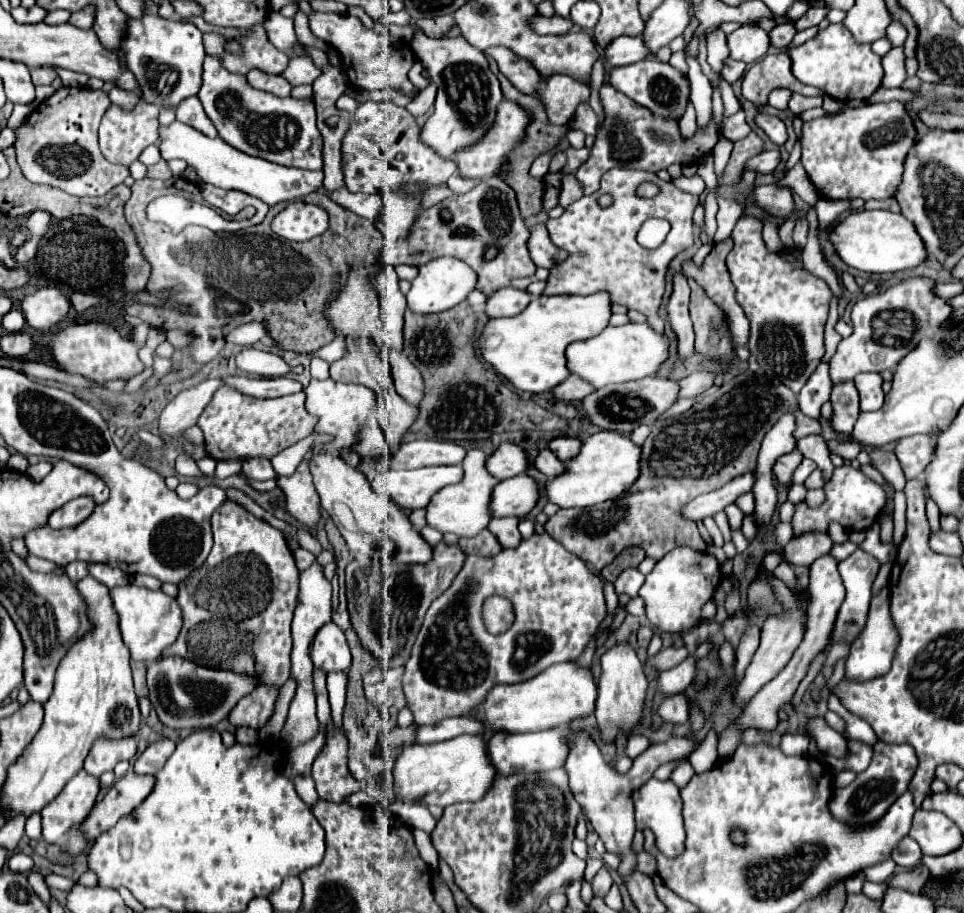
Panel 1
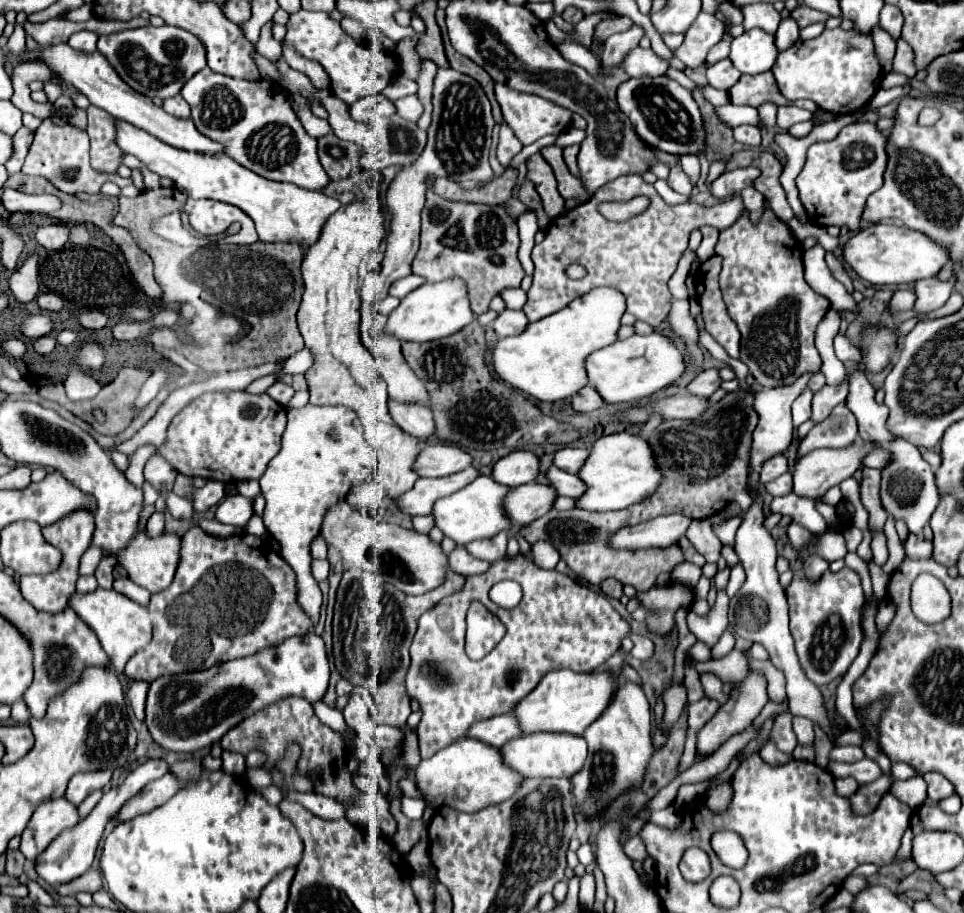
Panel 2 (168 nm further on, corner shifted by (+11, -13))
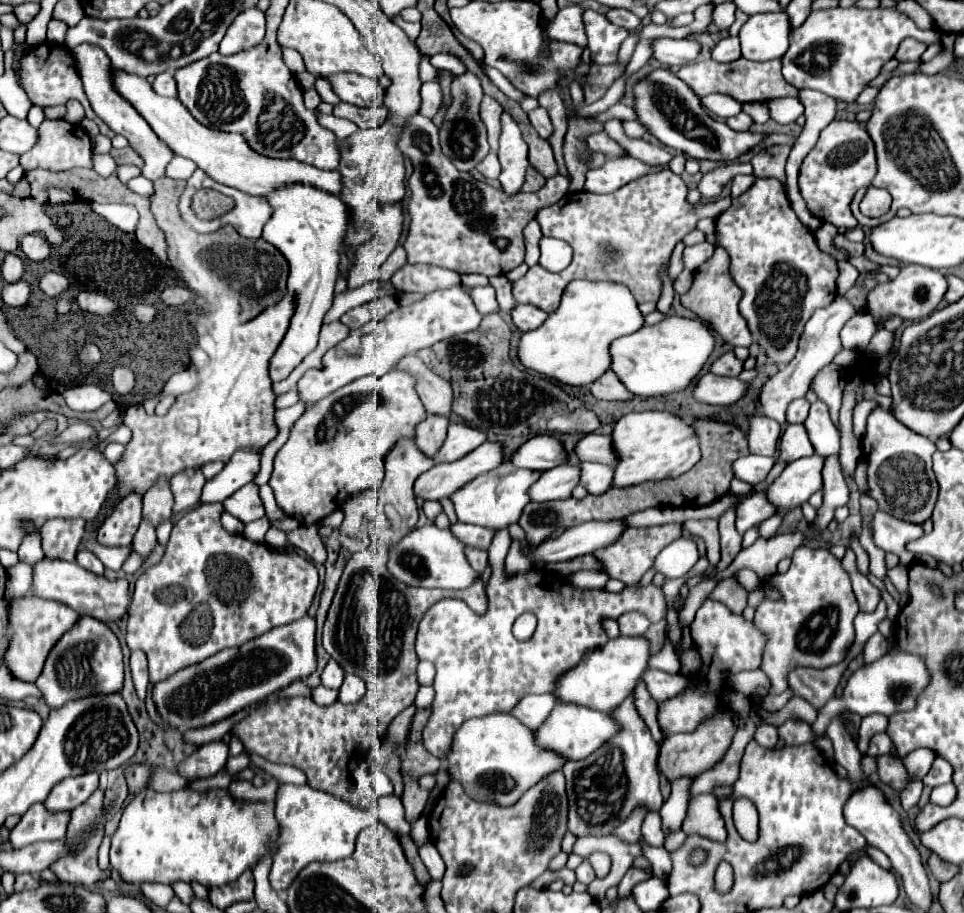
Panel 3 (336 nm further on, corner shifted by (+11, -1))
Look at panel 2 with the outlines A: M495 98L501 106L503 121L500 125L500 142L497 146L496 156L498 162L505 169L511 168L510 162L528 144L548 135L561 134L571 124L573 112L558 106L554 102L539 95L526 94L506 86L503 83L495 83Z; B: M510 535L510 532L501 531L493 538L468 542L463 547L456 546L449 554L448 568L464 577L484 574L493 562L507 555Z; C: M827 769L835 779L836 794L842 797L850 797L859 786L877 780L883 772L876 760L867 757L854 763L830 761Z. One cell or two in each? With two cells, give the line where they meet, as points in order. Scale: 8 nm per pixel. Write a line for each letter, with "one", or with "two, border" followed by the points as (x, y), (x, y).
A: two, border (503, 121), (512, 133), (523, 146)
B: two, border (462, 547), (472, 555), (484, 559), (490, 564)
C: two, border (835, 779), (850, 776), (860, 785)

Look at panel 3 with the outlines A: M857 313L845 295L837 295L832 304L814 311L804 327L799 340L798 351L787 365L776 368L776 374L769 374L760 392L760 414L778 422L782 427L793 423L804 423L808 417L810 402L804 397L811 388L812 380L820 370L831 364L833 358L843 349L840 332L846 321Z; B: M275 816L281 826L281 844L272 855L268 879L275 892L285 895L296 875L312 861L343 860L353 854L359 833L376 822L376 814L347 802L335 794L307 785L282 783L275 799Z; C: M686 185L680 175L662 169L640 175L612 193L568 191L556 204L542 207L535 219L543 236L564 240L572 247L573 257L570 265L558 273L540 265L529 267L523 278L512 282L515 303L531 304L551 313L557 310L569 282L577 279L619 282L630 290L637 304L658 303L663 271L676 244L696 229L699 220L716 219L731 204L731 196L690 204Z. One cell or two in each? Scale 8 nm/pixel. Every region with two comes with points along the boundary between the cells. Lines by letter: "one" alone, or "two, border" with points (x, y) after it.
A: two, border (803, 397), (796, 398), (786, 408), (787, 422)
B: one
C: one

